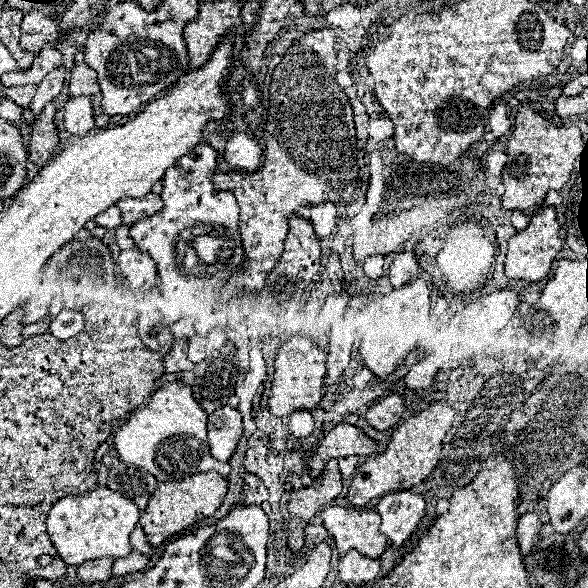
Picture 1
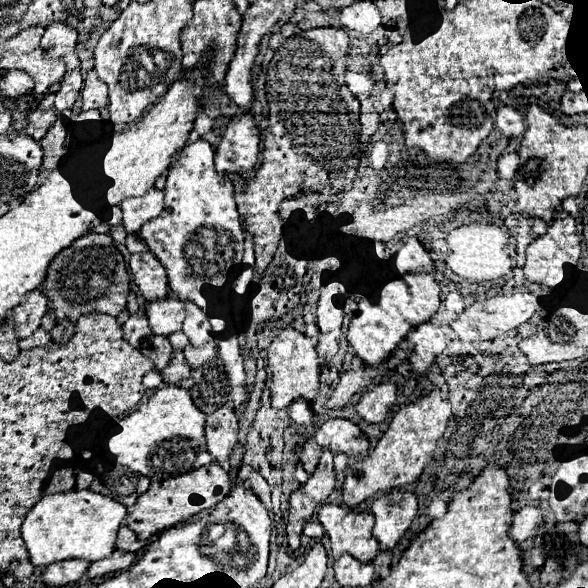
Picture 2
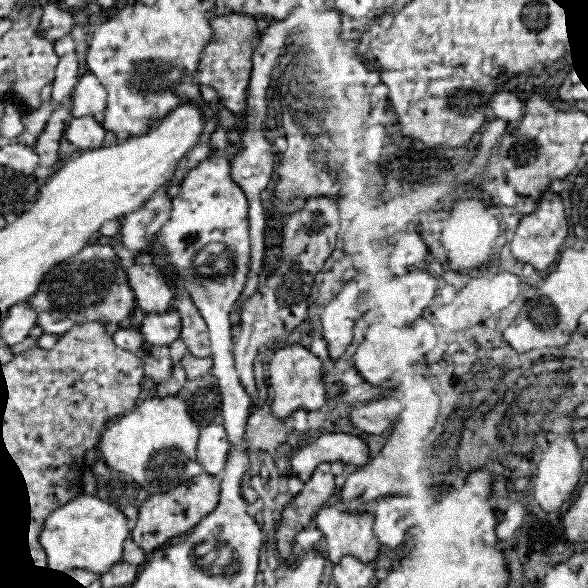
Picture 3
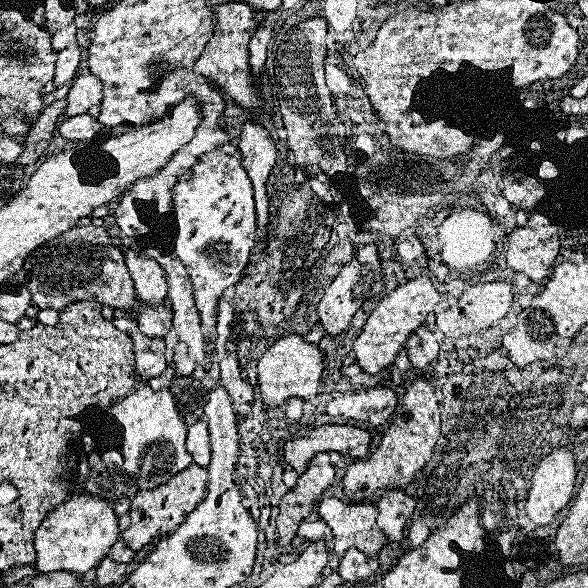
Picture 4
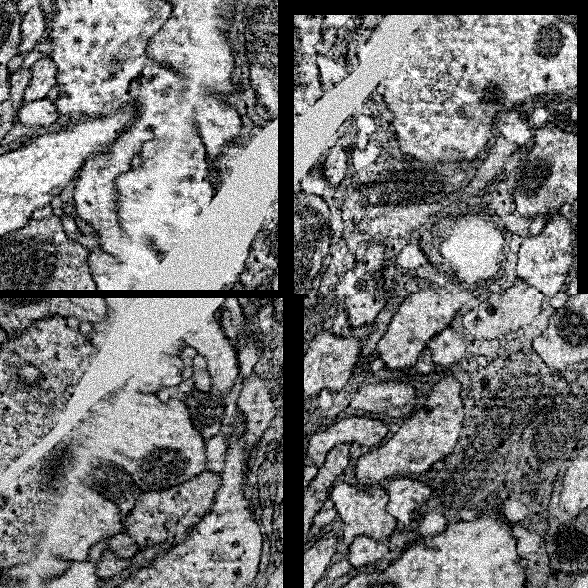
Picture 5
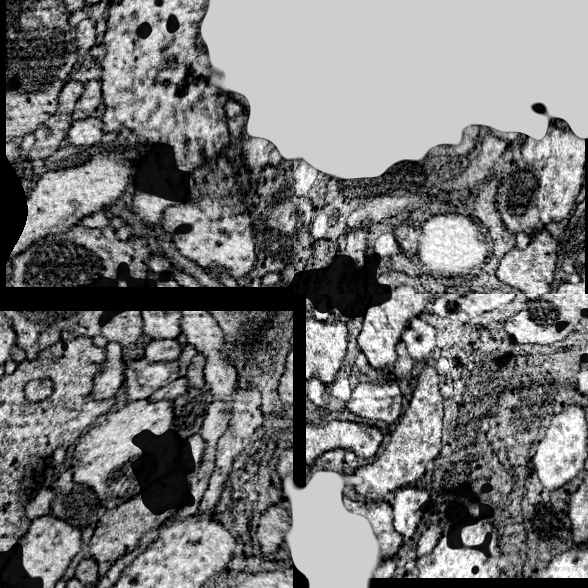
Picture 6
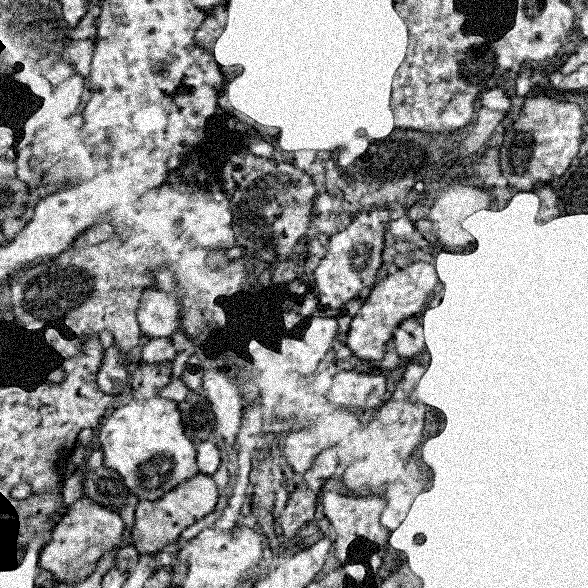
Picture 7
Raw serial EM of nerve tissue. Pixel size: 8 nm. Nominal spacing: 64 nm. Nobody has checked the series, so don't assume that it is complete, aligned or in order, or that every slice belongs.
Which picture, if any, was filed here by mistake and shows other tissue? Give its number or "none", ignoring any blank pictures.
none

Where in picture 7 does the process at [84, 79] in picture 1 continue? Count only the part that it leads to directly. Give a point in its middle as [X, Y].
[64, 102]

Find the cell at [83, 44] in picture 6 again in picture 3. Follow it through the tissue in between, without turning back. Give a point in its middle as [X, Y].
[66, 73]

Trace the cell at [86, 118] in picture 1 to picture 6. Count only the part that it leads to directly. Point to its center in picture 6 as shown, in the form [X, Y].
[84, 133]

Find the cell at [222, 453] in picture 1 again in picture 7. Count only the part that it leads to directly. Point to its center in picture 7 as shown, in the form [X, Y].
[208, 457]

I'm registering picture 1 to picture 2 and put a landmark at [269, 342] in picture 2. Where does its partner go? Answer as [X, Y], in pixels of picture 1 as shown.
[278, 344]

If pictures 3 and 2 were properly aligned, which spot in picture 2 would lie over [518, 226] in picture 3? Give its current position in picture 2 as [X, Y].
[530, 244]

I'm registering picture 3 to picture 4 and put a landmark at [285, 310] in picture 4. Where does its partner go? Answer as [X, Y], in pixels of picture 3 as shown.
[289, 319]

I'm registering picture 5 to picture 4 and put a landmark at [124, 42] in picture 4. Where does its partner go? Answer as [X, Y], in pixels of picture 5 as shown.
[81, 24]

